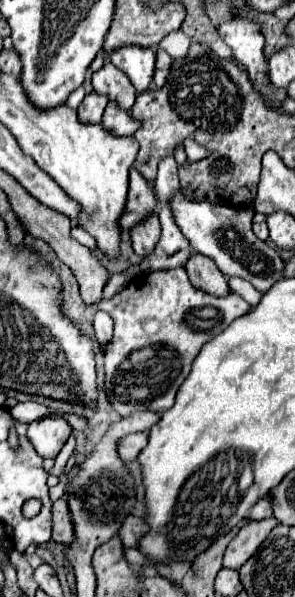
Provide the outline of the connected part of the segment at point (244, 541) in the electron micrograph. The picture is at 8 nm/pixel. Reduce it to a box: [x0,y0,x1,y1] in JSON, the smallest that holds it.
[224,518,276,570]

